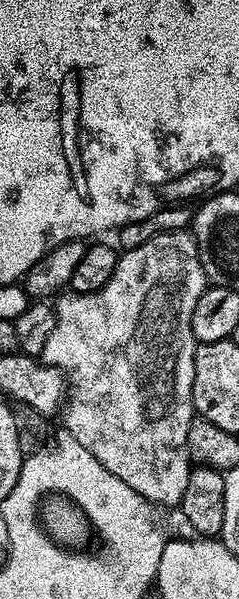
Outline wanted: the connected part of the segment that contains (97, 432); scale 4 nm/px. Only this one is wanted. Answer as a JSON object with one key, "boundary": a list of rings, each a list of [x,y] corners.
{"boundary":[[[192,230],[162,231],[161,234],[151,237],[143,245],[125,251],[117,260],[111,281],[107,281],[107,285],[103,285],[103,289],[92,291],[86,295],[61,293],[56,296],[55,329],[51,331],[51,337],[47,339],[47,345],[43,345],[40,354],[40,358],[48,367],[58,367],[71,382],[71,402],[68,404],[70,407],[69,409],[67,407],[63,413],[63,416],[65,415],[64,430],[69,431],[75,437],[75,441],[79,441],[91,453],[91,457],[95,457],[95,461],[99,461],[105,469],[115,473],[115,477],[119,477],[119,481],[127,481],[127,485],[131,485],[131,489],[135,489],[135,493],[151,500],[162,509],[176,508],[180,504],[183,492],[187,489],[187,477],[191,470],[187,429],[191,429],[191,421],[195,418],[193,386],[195,385],[195,353],[198,345],[191,327],[191,317],[195,313],[195,305],[199,305],[199,297],[203,297],[206,286],[205,266]]]}

